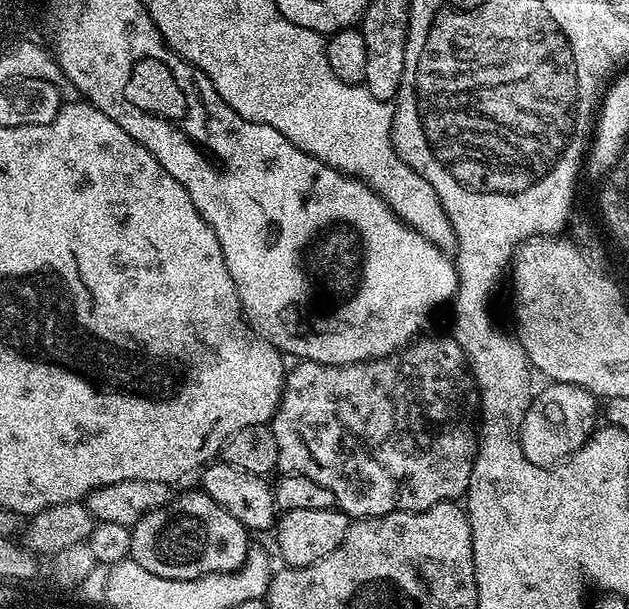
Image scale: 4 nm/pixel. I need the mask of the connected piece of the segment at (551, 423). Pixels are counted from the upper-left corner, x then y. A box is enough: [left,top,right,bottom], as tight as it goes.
[520,382,598,468]

